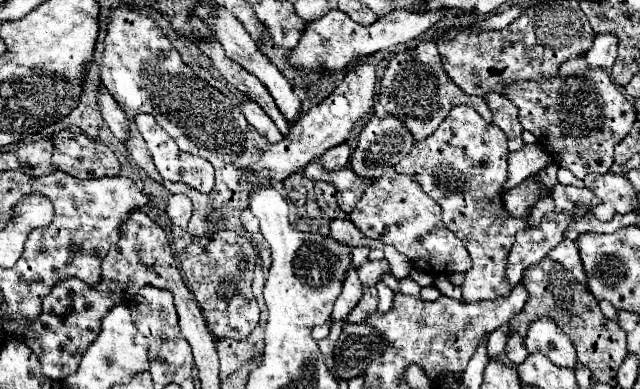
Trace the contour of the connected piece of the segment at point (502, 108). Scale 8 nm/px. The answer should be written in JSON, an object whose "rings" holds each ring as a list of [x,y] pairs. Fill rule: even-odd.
{"rings":[[[488,92],[484,96],[484,102],[488,104],[488,108],[494,114],[492,124],[498,126],[506,134],[506,138],[508,138],[508,150],[512,150],[512,152],[520,150],[522,148],[522,136],[520,136],[522,126],[518,122],[516,106],[508,98],[504,98],[502,94],[496,94],[496,92]]]}

